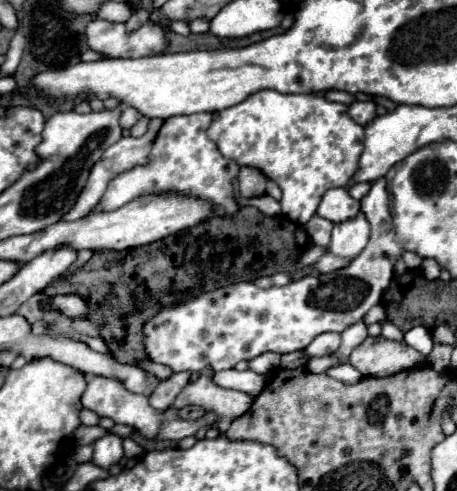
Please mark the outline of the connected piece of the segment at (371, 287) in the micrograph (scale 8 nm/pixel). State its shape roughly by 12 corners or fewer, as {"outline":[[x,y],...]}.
{"outline":[[386,178],[350,266],[238,282],[162,308],[144,352],[172,372],[304,350],[358,322],[402,256]]}

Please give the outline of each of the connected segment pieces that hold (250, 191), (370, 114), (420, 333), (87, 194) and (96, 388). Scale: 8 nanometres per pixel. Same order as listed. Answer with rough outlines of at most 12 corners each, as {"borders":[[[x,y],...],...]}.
{"borders":[[[242,166],[238,188],[246,198],[264,192],[266,178],[260,170]],[[374,102],[350,104],[350,118],[366,126],[376,118]],[[424,326],[404,332],[406,344],[428,356],[430,332]],[[162,118],[144,136],[122,136],[90,170],[76,206],[64,220],[80,220],[104,196],[112,176],[148,164]],[[94,376],[82,406],[156,438],[166,410],[118,380]]]}

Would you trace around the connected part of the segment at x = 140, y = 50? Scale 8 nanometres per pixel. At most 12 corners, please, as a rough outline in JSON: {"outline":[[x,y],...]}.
{"outline":[[100,18],[86,26],[90,50],[108,58],[156,56],[170,42],[146,22],[124,22]]}

